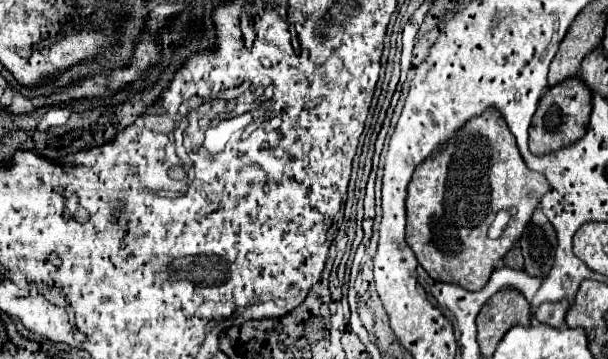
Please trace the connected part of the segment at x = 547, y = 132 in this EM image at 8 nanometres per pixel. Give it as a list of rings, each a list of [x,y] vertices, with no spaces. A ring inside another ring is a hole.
[[[579,76],[547,88],[529,128],[529,148],[535,154],[545,154],[569,146],[571,142],[575,142],[585,134],[585,128],[589,124],[589,114],[591,114],[591,90]]]

